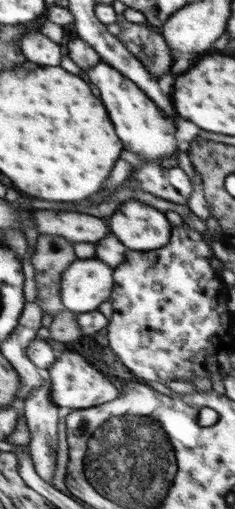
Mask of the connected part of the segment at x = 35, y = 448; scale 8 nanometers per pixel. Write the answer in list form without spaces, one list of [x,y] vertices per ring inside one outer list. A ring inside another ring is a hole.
[[[49,378],[36,388],[24,402],[25,417],[32,434],[29,450],[36,472],[53,485],[53,476],[59,456],[59,408],[52,399],[52,382]]]

